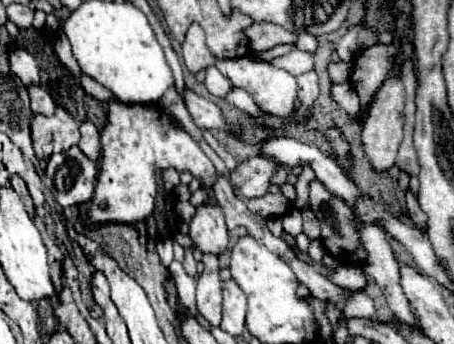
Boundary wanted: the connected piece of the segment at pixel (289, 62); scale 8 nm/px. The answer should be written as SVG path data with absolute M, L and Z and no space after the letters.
M292 48L288 54L272 60L272 64L274 64L276 68L282 68L282 70L290 72L292 76L300 76L300 74L304 74L304 72L310 70L312 54L302 52L302 50L298 50L298 48Z

